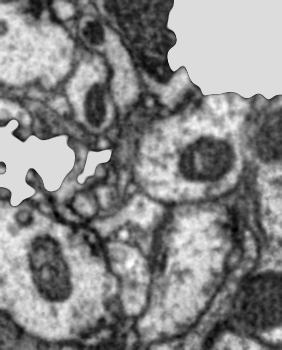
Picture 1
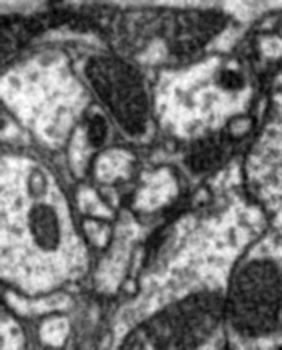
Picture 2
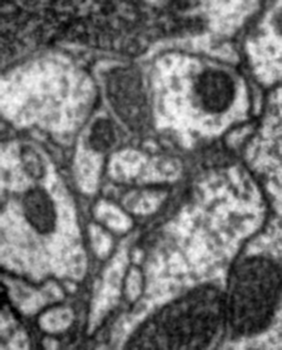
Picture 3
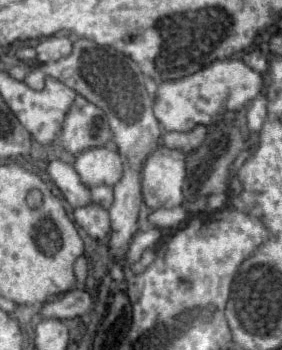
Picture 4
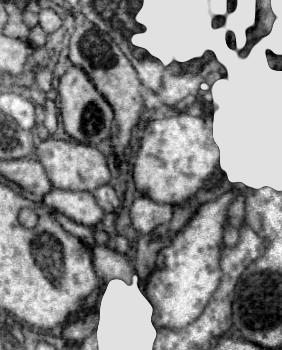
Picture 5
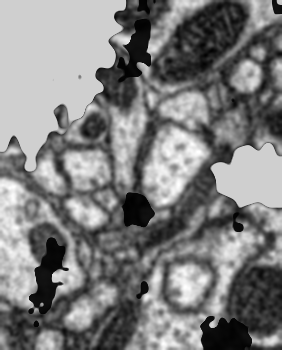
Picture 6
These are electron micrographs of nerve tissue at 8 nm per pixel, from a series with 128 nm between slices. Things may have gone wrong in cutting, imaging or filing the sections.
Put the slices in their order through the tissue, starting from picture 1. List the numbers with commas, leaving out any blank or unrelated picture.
1, 5, 6, 4, 2, 3

